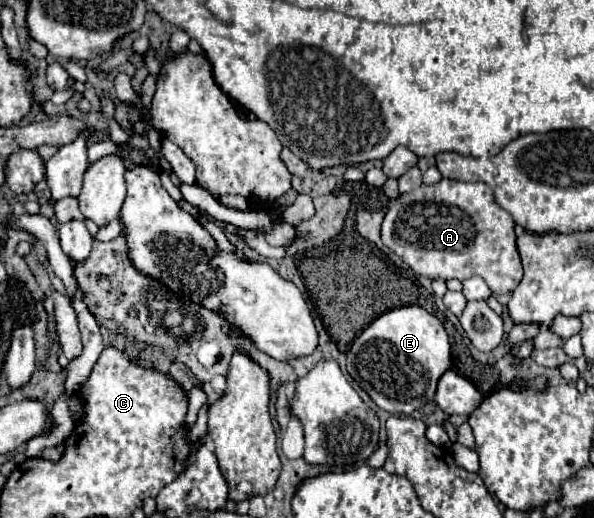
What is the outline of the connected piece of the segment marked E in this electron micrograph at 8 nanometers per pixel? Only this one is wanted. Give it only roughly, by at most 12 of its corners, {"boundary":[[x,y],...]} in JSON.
{"boundary":[[420,306],[378,316],[348,374],[390,414],[434,400],[452,364],[442,322]]}

